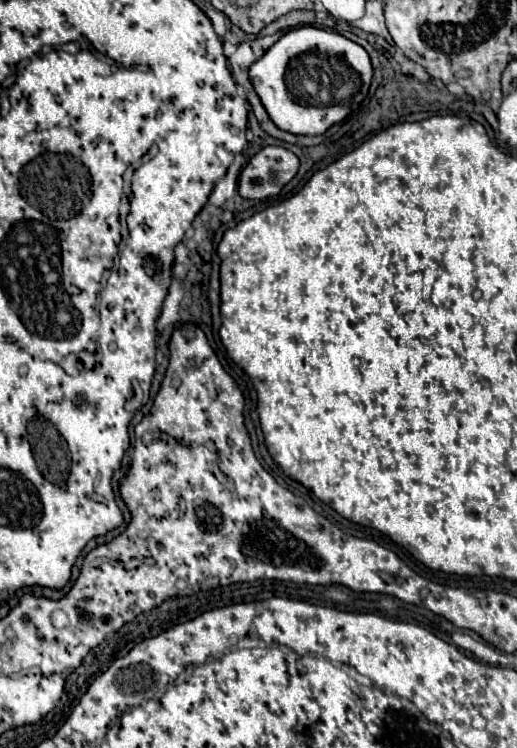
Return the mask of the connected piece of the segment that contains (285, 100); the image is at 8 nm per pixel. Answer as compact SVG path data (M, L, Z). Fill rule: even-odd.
M312 25L296 27L284 33L252 67L250 67L250 81L254 85L254 91L262 99L264 109L268 111L274 125L282 131L294 133L294 135L322 135L326 129L330 129L334 123L340 123L350 114L350 107L358 107L364 97L368 95L368 87L372 81L373 66L370 63L368 53L358 43L334 33L324 31ZM304 51L322 51L326 55L342 55L344 61L350 65L350 79L342 81L328 81L322 83L320 89L316 89L316 101L314 103L294 103L290 99L290 93L286 91L286 81L282 75L286 75L286 63L294 59L294 55L300 55Z

